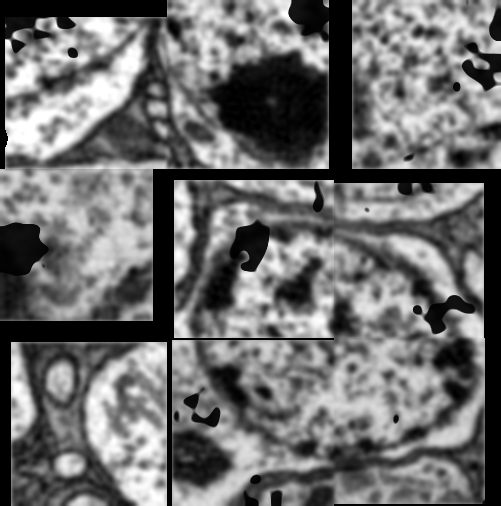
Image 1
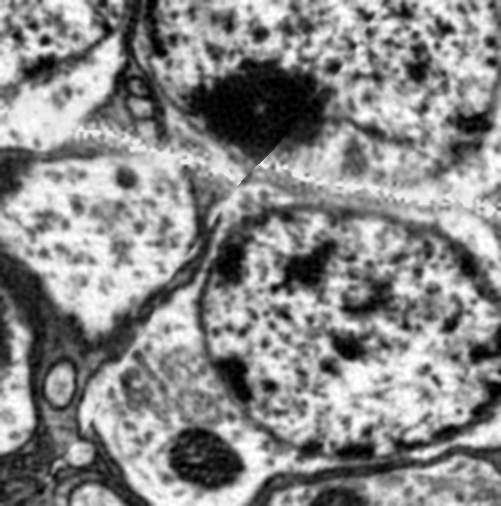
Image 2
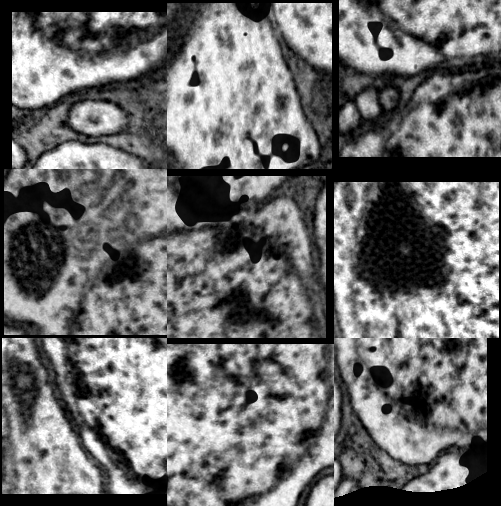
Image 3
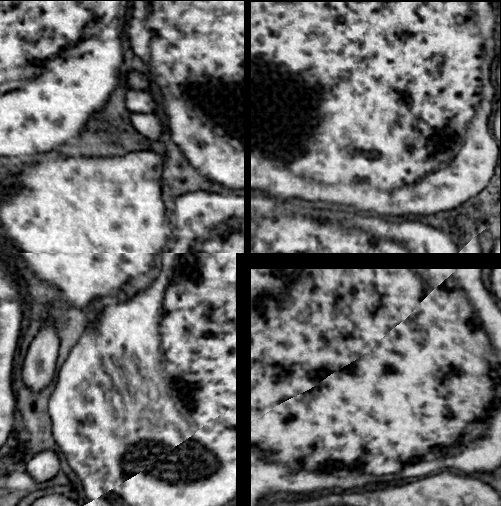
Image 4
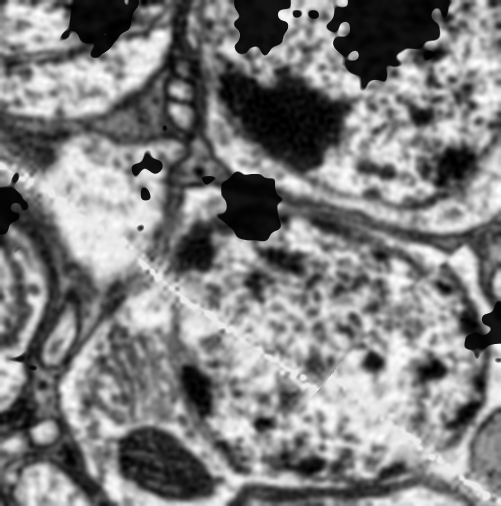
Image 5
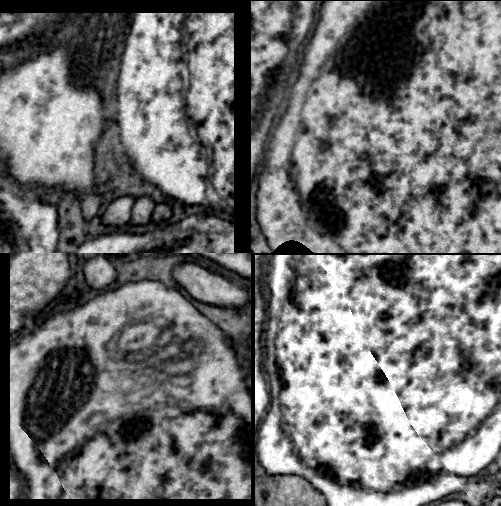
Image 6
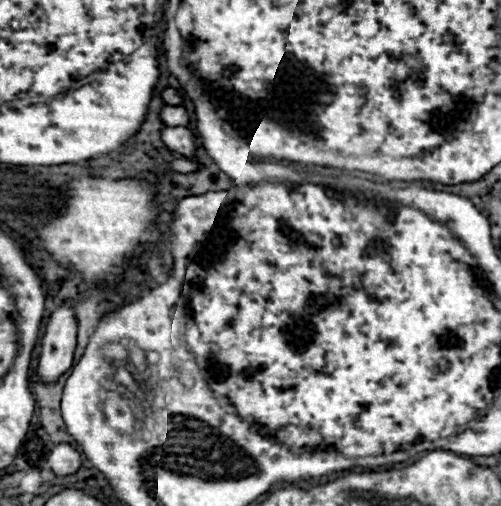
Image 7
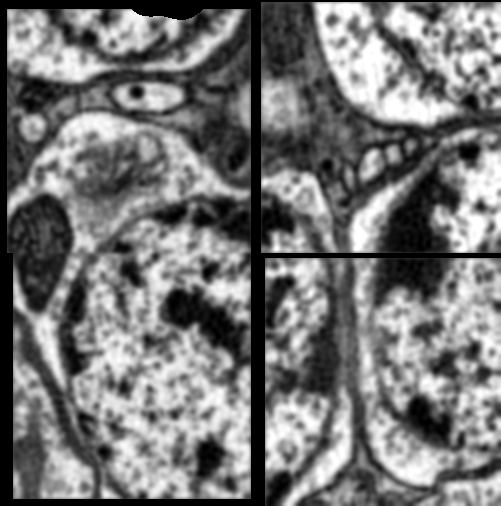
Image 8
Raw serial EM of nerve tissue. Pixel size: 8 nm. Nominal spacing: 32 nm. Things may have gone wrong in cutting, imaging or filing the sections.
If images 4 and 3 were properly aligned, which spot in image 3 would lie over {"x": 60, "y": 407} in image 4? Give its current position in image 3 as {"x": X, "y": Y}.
{"x": 70, "y": 153}

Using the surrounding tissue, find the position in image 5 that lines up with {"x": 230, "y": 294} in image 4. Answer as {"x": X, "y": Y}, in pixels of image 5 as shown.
{"x": 237, "y": 283}

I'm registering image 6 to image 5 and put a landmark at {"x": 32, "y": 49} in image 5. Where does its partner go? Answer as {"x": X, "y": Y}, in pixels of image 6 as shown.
{"x": 192, "y": 67}

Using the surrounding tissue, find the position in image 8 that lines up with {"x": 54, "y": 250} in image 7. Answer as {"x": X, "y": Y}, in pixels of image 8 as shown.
{"x": 232, "y": 70}

